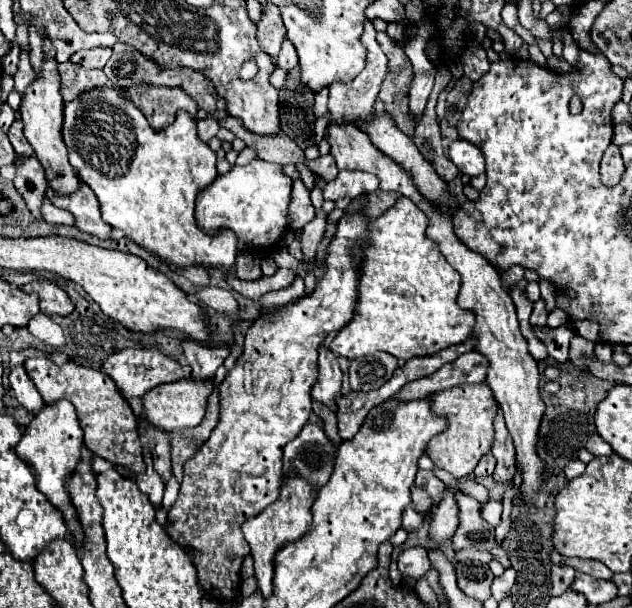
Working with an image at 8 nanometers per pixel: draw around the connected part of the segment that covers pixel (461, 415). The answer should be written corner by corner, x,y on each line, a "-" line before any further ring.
462,384
454,386
442,392
430,394
430,410
438,416
444,416
448,426
442,434
434,436
428,444
424,454
430,456
434,466
450,472
456,480
472,474
474,466
490,450
490,442
494,440
494,414
496,414
496,402
492,396
492,390
482,384

